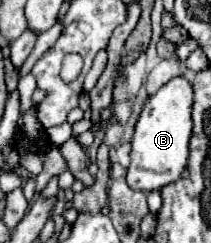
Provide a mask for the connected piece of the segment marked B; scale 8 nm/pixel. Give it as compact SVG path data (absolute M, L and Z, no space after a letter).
M186 77L170 79L156 95L152 95L136 123L130 151L128 185L136 191L160 191L162 187L176 183L186 171L190 157L190 135L192 135L192 103L194 91Z

